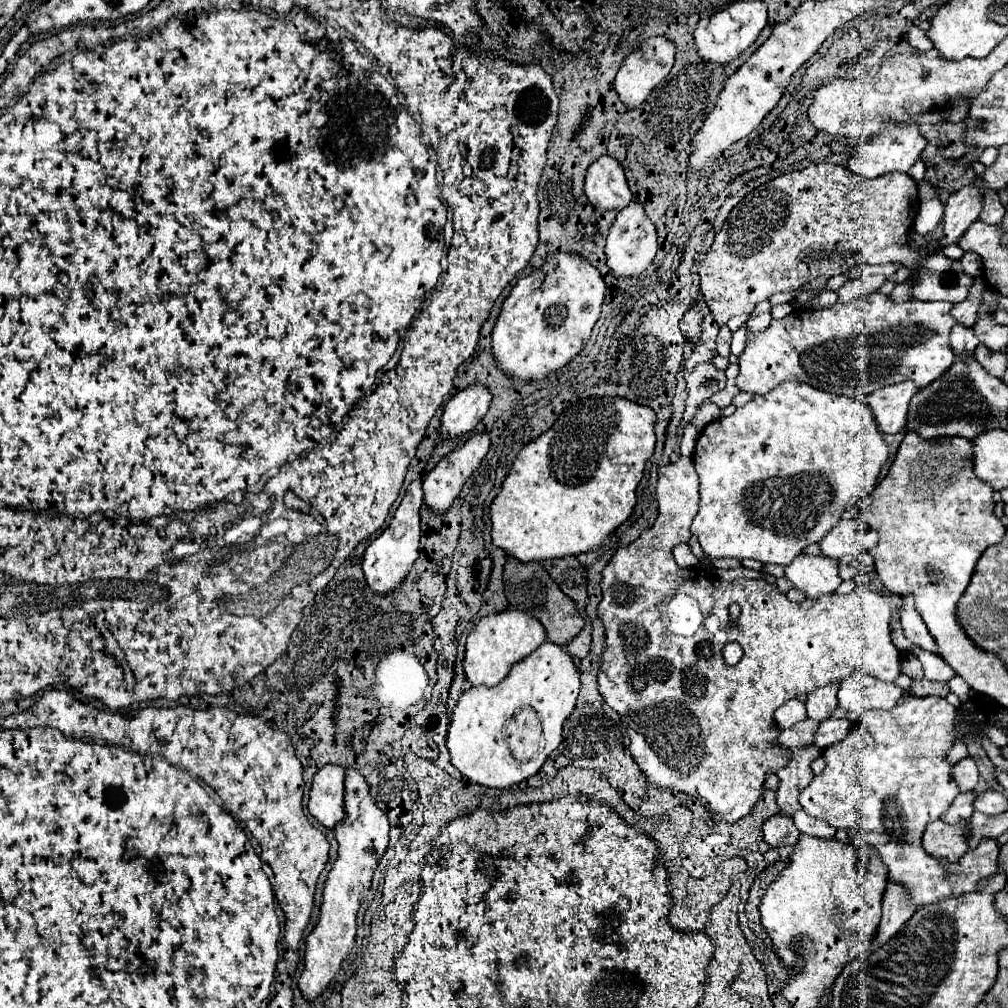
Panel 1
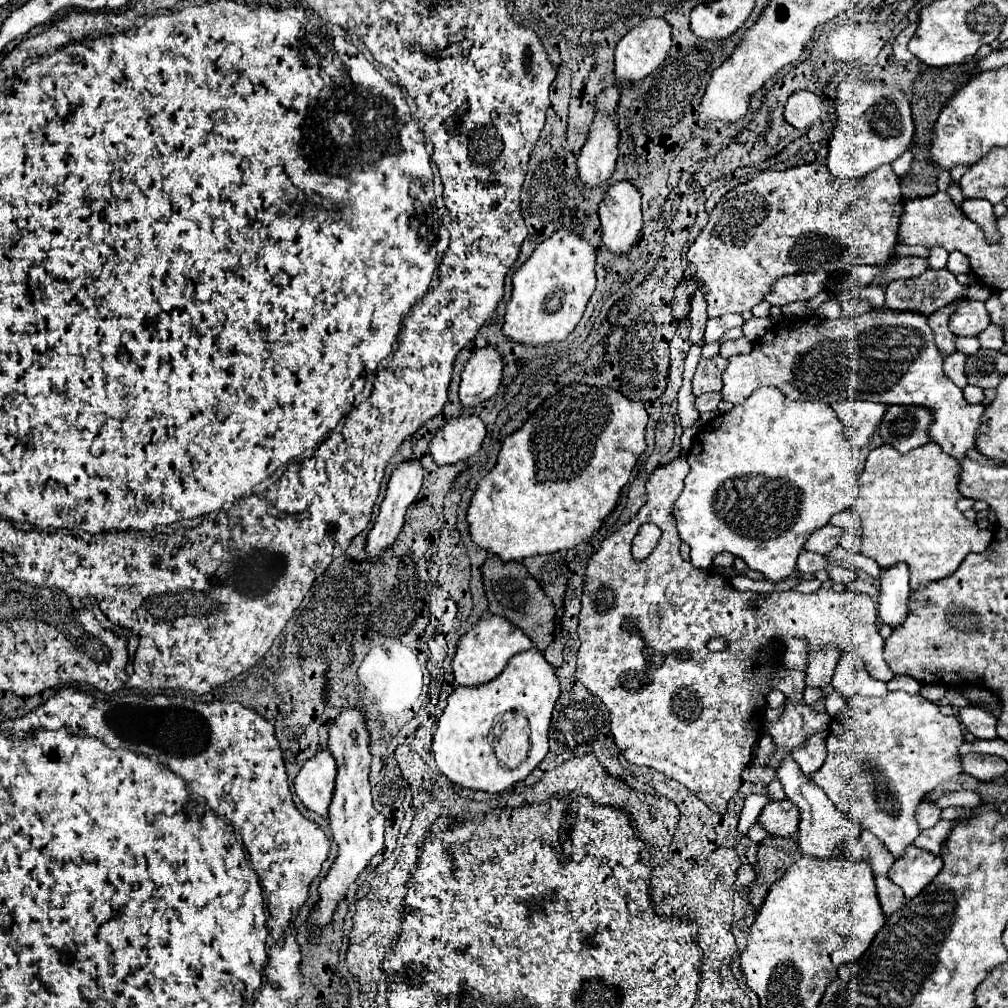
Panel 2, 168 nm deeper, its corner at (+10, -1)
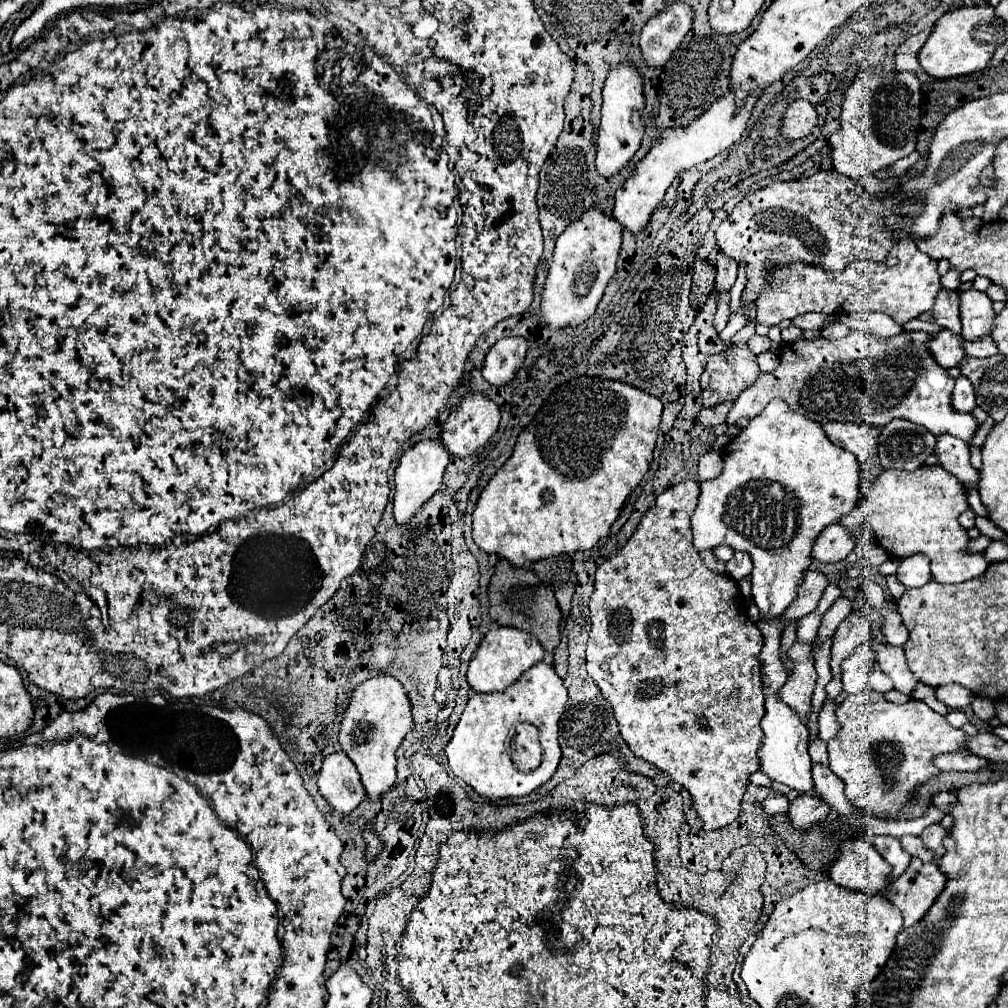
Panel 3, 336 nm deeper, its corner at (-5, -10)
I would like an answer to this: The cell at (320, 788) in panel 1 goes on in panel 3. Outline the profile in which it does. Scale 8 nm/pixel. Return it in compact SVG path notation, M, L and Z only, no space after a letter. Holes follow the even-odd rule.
M343 751L325 757L317 785L329 805L341 815L349 815L365 799L359 771L355 771Z

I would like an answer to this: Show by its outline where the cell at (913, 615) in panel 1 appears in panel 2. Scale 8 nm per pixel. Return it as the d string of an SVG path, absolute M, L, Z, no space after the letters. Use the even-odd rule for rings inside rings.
M898 564L882 572L882 586L880 586L880 600L878 600L878 614L884 624L888 626L902 626L904 618L908 616L908 566Z

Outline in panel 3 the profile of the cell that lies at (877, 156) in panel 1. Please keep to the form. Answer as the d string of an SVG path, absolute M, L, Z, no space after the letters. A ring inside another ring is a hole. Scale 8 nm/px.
M861 69L843 93L841 127L829 137L833 169L841 175L857 179L877 173L881 167L893 165L897 159L915 151L919 129L921 81L909 71L873 71Z

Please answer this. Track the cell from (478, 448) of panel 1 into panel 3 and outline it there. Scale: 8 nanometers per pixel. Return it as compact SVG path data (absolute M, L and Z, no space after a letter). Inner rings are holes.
M479 391L467 393L459 401L459 405L451 411L451 415L445 419L445 423L441 425L441 441L449 449L449 453L453 453L457 457L469 457L493 437L493 433L497 431L499 419L501 419L499 407L489 395L479 393Z

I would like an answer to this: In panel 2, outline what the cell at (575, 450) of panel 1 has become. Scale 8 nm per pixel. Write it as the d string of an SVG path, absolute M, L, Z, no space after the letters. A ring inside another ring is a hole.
M574 384L550 396L518 432L504 440L494 470L478 482L478 490L468 508L472 542L498 554L504 562L510 562L570 550L580 542L590 540L604 518L616 508L638 456L646 450L646 422L648 414L644 404L632 402L612 388Z

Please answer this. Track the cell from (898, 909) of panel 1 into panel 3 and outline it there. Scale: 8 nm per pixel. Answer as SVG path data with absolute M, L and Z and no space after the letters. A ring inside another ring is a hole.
M869 835L867 839L869 839L869 841L875 845L875 849L883 855L883 859L889 861L889 863L893 865L893 879L899 877L899 875L907 869L911 857L903 851L899 839L895 839L895 837L887 837L887 835L881 835L881 837Z

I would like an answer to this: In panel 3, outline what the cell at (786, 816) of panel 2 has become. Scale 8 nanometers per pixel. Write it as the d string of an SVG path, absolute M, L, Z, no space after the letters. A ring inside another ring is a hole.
M801 793L797 799L793 799L789 807L789 819L793 827L805 829L817 821L823 821L829 811L829 803L825 803L817 793Z

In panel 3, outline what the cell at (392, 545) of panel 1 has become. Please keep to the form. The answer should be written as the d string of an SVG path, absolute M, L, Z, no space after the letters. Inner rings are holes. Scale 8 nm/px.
M421 439L399 457L399 465L393 477L395 481L393 513L399 525L407 523L417 513L417 509L421 509L421 505L441 487L441 479L443 479L447 463L449 463L449 451L447 447L441 445L439 439Z

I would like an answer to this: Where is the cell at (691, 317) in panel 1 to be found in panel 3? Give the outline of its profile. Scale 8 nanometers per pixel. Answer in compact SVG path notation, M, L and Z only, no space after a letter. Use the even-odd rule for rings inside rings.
M695 257L695 269L693 269L693 287L691 287L691 305L695 309L705 303L707 295L711 293L715 285L715 267L701 257Z

